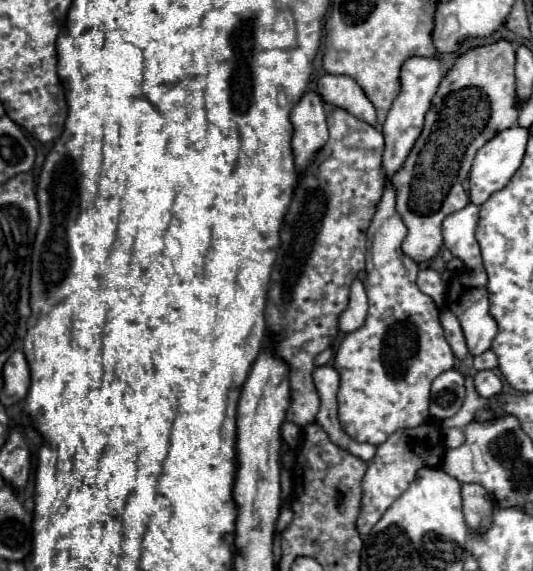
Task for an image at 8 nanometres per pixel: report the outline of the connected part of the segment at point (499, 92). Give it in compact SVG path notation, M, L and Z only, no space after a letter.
M499 40L491 46L479 46L455 60L431 102L419 140L403 168L391 180L397 196L397 214L407 226L407 236L401 244L405 256L419 264L431 260L441 250L441 222L445 216L469 204L463 182L469 176L475 152L501 130L515 126L517 116L515 48L507 40Z

